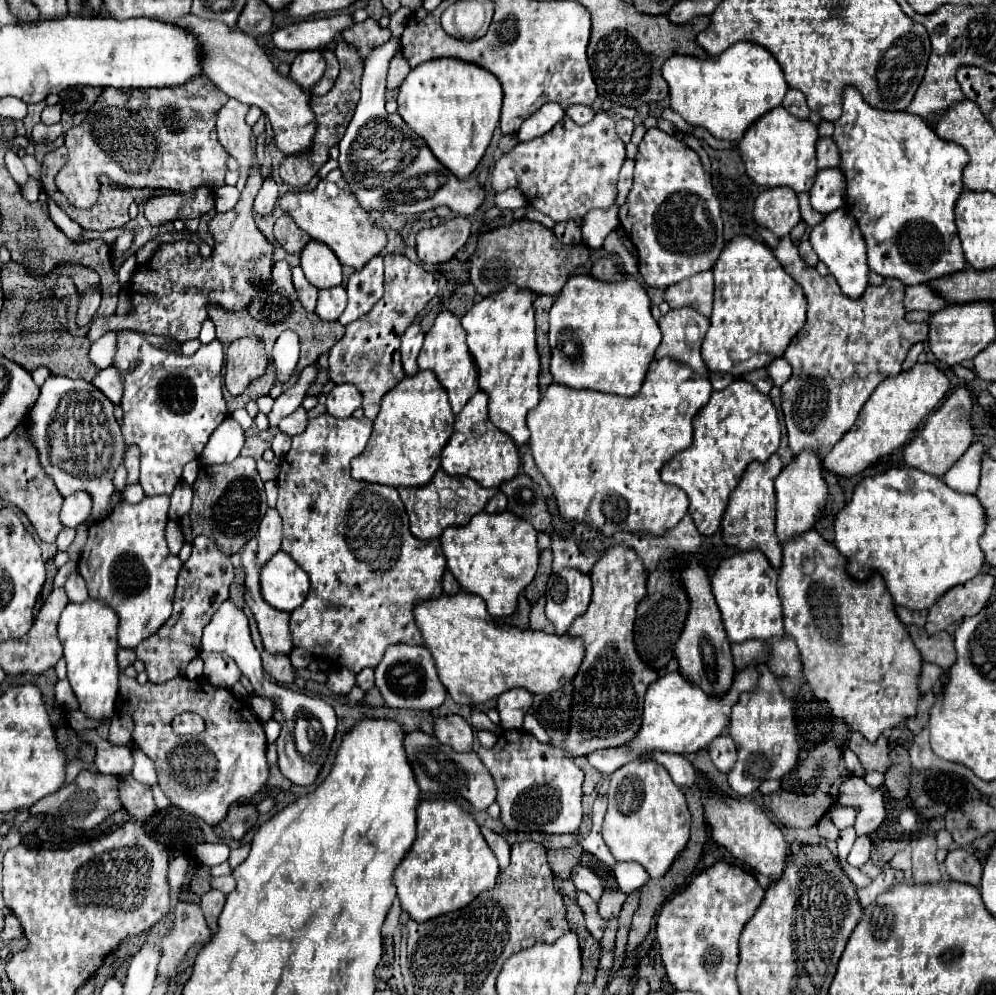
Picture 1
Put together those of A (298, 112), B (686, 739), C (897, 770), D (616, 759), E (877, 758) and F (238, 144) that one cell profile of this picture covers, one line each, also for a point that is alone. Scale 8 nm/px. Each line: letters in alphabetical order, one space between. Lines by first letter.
A
B D
C
E
F

